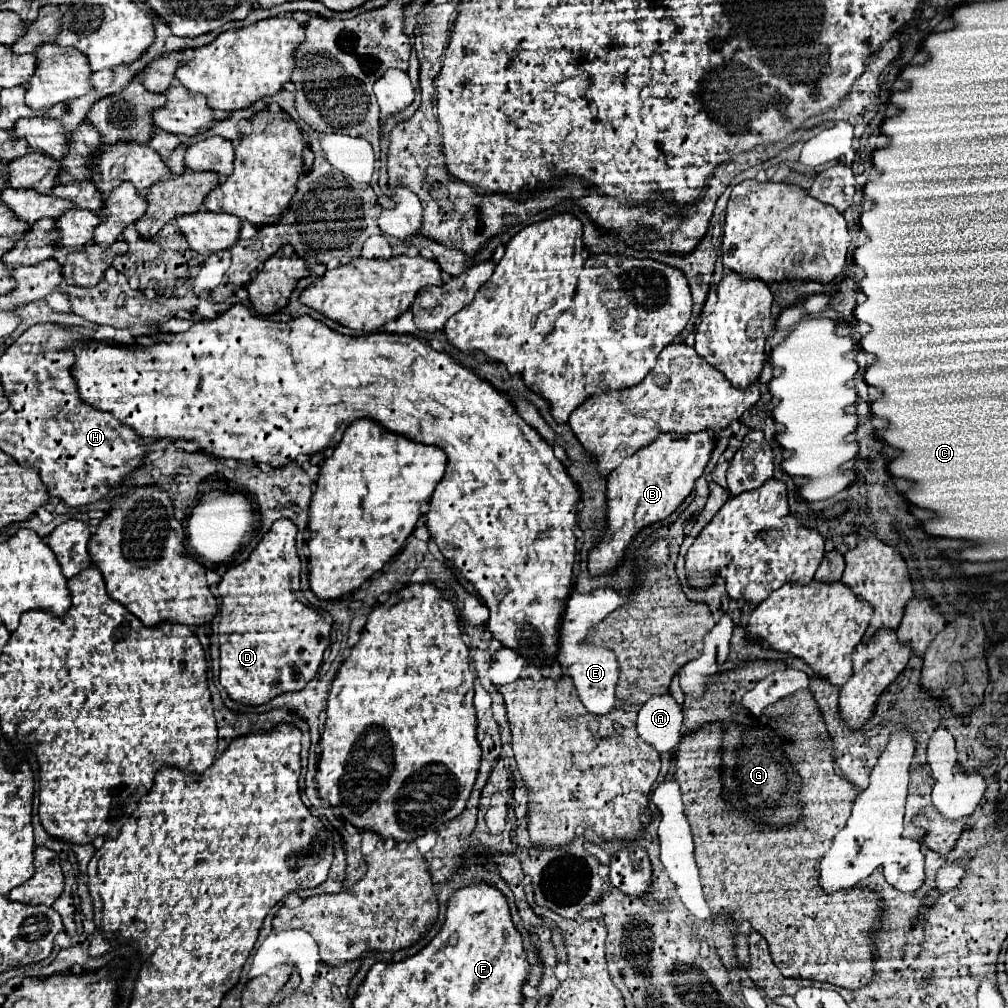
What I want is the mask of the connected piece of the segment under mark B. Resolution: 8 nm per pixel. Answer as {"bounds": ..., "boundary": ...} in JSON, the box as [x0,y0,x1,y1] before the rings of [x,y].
{"bounds":[588,429,714,575],"boundary":[[[704,429],[700,433],[688,433],[676,439],[672,433],[658,435],[650,445],[642,447],[630,457],[624,457],[622,465],[608,475],[606,503],[608,503],[608,527],[600,543],[588,555],[590,575],[602,575],[612,571],[632,537],[646,525],[666,519],[686,495],[694,489],[694,481],[704,473],[714,449],[714,431]]]}

